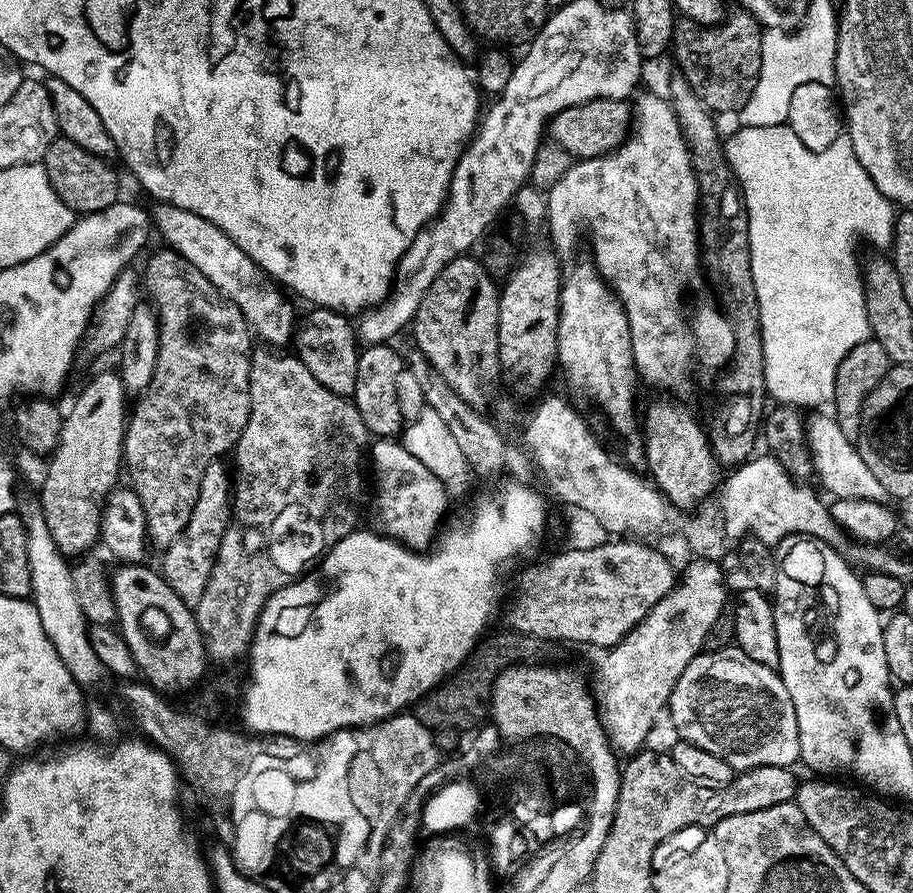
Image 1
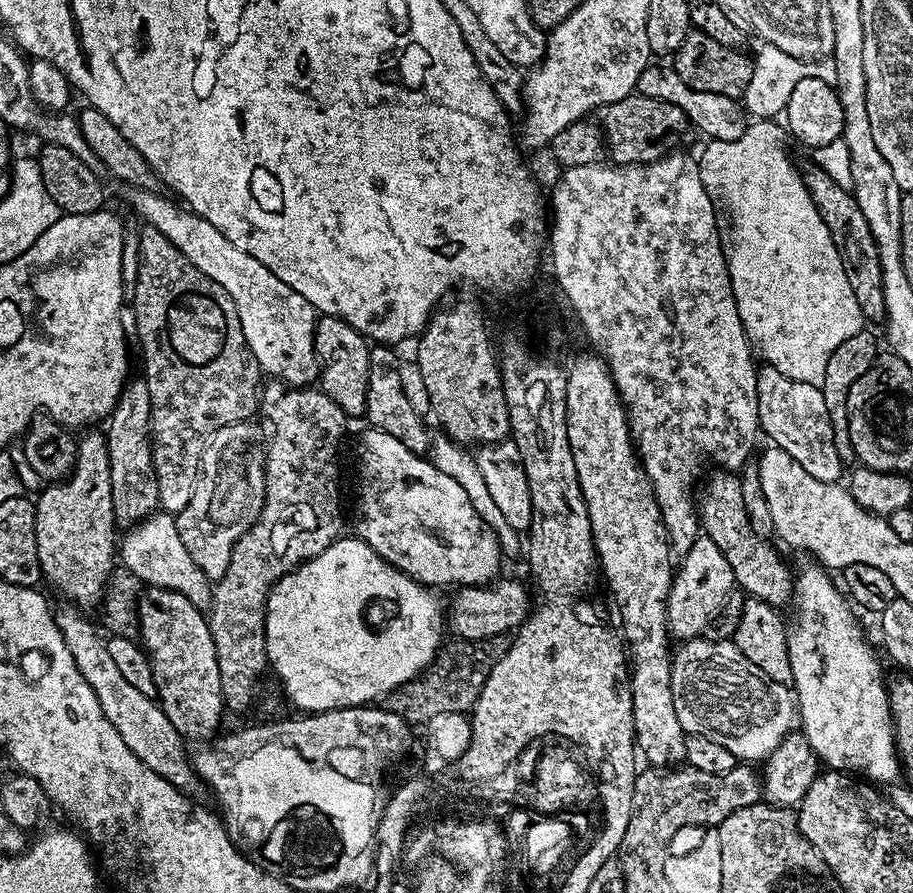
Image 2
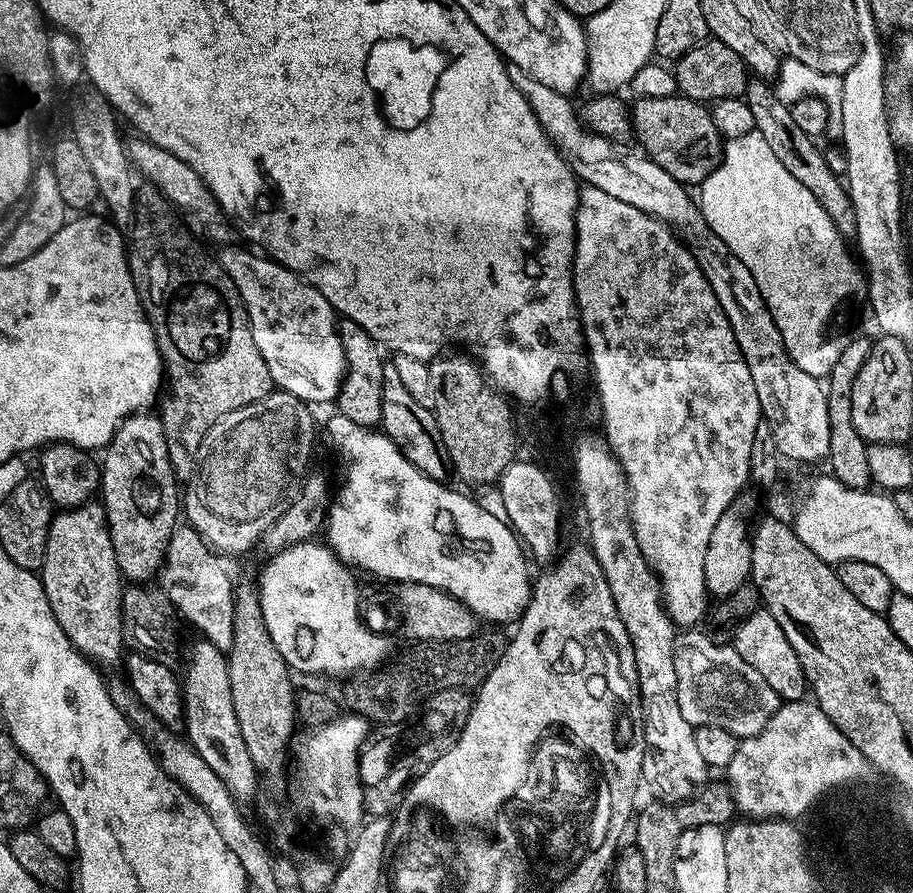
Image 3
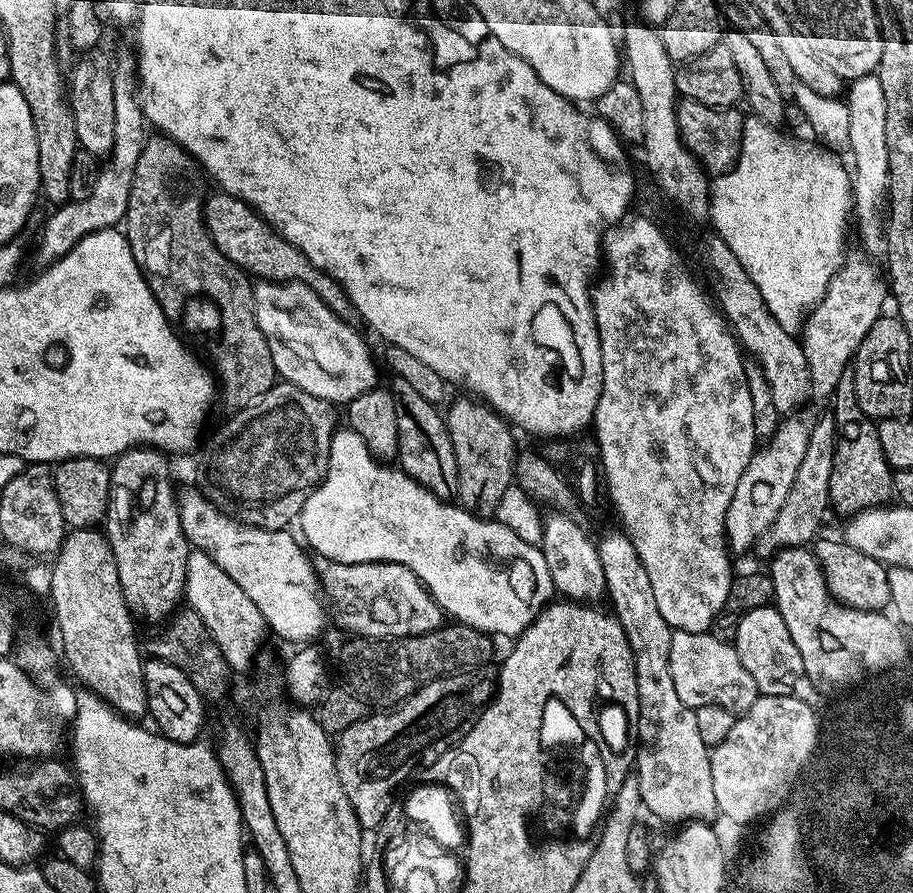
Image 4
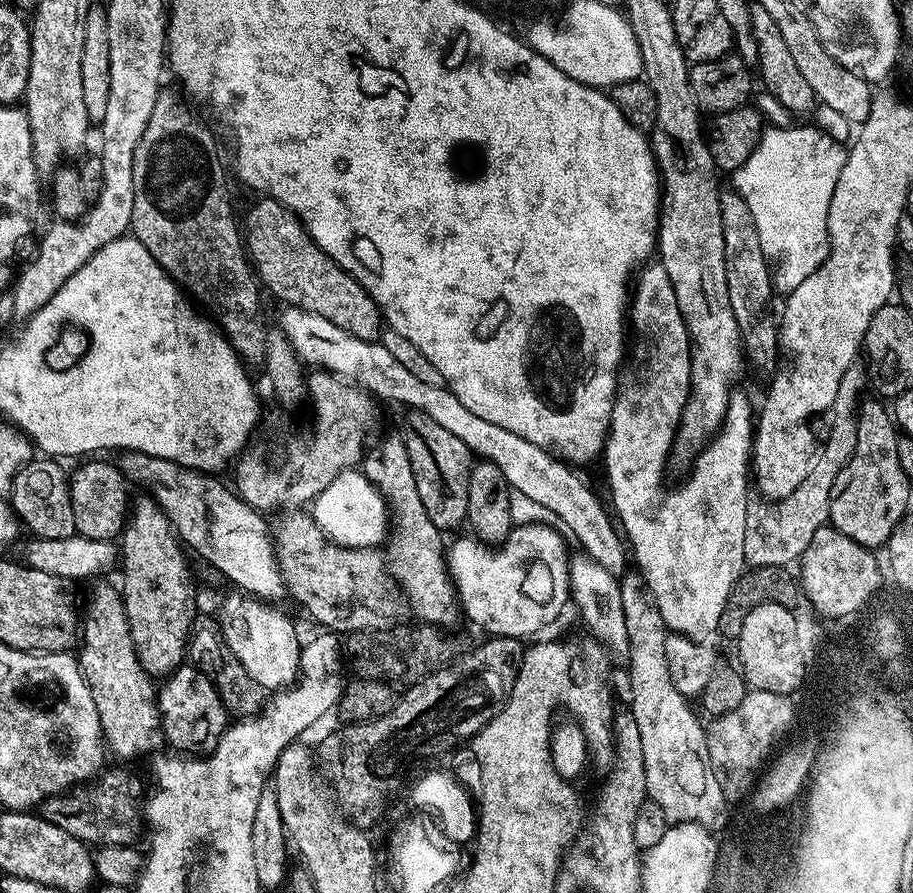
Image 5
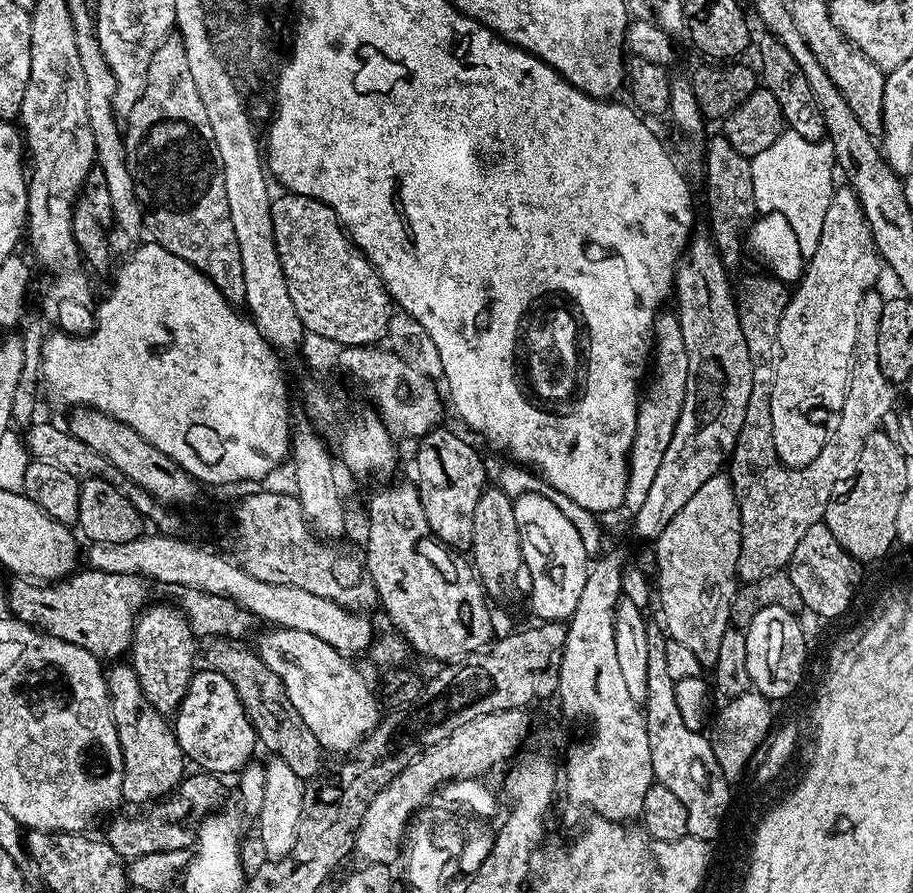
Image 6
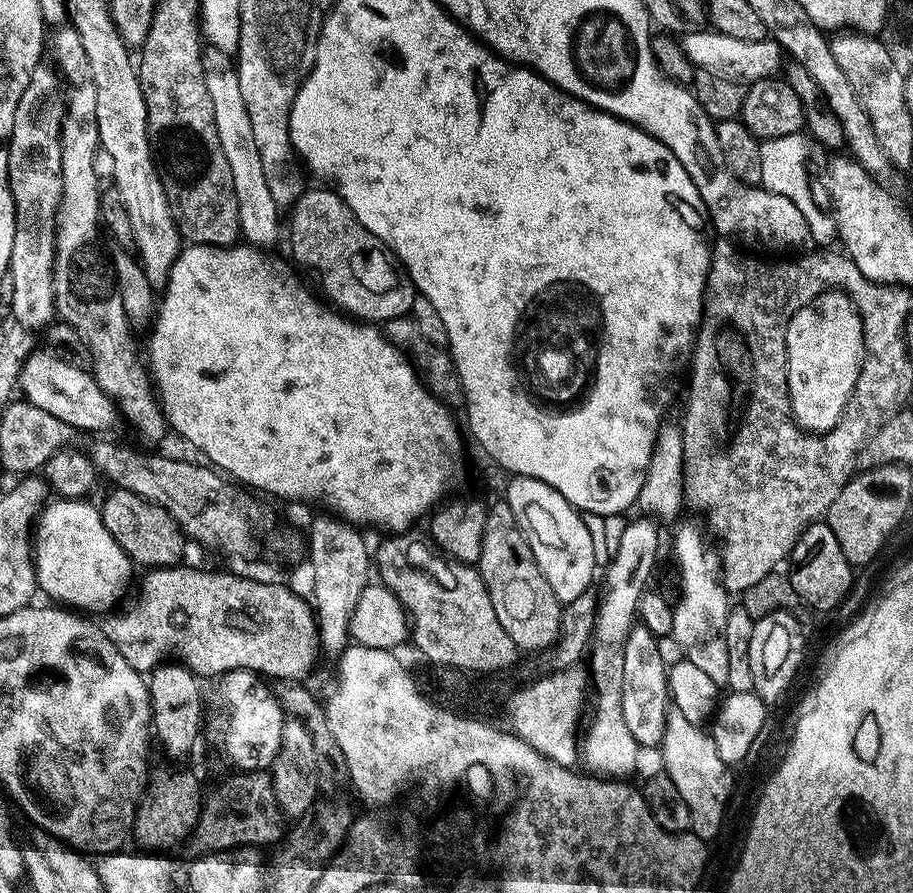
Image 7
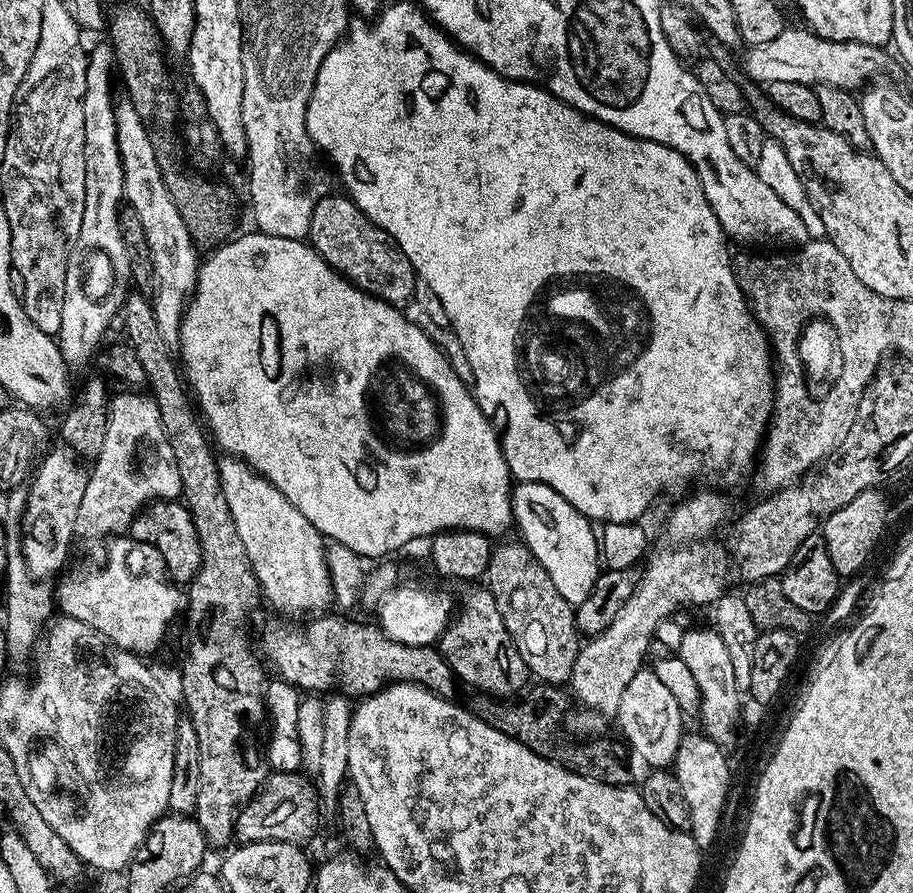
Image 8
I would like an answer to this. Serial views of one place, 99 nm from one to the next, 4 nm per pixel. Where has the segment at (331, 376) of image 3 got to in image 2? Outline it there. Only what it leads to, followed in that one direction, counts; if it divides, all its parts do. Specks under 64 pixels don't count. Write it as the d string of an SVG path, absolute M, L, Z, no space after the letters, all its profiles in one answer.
M127 185L124 191L126 191L126 200L129 206L140 217L147 220L145 223L149 227L158 230L174 247L179 249L180 253L182 253L182 255L186 257L186 259L190 261L196 269L201 270L201 272L206 274L207 277L211 278L212 281L218 282L223 287L223 289L226 290L228 294L230 294L232 300L235 302L236 309L238 310L239 321L242 322L244 340L247 342L248 348L254 354L256 361L258 361L263 373L266 373L267 375L269 373L272 375L269 377L278 379L279 381L282 381L291 387L307 387L308 385L311 385L317 381L317 378L319 377L319 359L317 357L315 348L313 347L313 334L316 329L318 313L313 305L306 301L306 298L302 297L300 292L293 290L293 288L290 287L286 282L282 282L282 280L278 278L276 274L270 271L268 267L263 266L262 262L259 262L258 259L254 258L250 254L246 254L244 250L239 250L238 247L234 246L234 244L230 242L230 240L226 238L226 236L222 234L222 232L218 230L212 223L205 219L204 216L200 216L191 209L180 205L177 201L174 201L175 203L172 202L168 197L158 194L159 191L156 191L155 189Z

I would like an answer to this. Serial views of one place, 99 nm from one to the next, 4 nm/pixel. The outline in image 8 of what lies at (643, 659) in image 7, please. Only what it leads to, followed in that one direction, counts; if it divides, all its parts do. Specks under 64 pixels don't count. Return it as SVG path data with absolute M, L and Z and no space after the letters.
M641 667L634 678L630 678L630 686L622 693L622 702L618 706L615 719L620 720L620 728L627 747L652 764L653 769L664 770L675 761L680 740L686 734L686 717L678 706L678 698L670 694L670 690L658 679L658 674L651 667Z

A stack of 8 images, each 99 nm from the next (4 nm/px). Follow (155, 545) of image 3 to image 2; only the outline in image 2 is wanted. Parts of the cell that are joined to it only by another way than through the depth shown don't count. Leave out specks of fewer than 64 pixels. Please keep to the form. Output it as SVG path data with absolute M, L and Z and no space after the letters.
M132 378L125 383L124 391L116 399L112 415L107 417L107 424L110 490L114 502L114 514L121 525L131 526L153 515L160 508L158 482L152 461L153 441L150 439L152 403L147 380Z

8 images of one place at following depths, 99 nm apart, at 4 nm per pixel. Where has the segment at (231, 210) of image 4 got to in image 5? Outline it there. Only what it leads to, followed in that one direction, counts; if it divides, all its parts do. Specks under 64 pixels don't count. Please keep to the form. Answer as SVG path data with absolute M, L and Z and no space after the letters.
M260 198L260 201L242 218L242 244L254 265L255 275L265 289L269 288L285 305L302 311L316 312L328 318L334 325L348 331L354 338L375 341L382 332L382 313L370 294L350 274L343 272L320 247L308 237L300 219L289 208L283 208L277 200Z

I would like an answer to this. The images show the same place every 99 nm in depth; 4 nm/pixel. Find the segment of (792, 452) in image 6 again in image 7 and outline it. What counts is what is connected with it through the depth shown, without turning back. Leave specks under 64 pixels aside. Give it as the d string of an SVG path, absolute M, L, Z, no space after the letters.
M825 291L817 296L809 307L798 309L790 318L785 340L788 355L788 402L791 415L796 424L809 433L829 432L839 422L843 408L847 406L854 390L855 380L858 378L861 355L864 351L860 315L852 307L846 295L839 291Z

